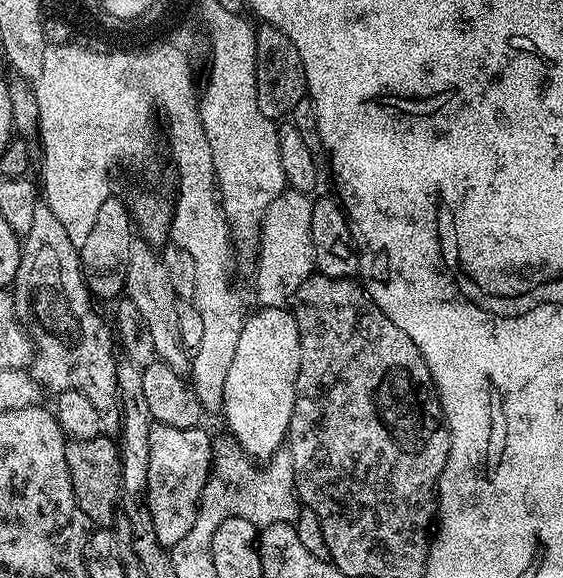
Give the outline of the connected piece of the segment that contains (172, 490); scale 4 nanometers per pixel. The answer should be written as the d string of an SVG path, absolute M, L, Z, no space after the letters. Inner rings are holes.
M168 424L151 425L148 432L148 492L146 502L152 512L152 524L156 524L156 537L160 544L167 548L177 547L184 536L188 536L192 524L196 524L198 501L202 495L204 484L212 473L212 463L206 459L206 450L212 445L212 439L202 428L172 428Z

